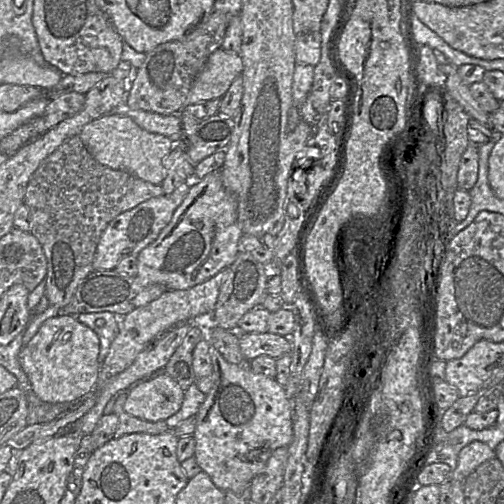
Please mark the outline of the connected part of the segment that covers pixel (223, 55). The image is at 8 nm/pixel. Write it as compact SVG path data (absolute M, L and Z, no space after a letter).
M216 49L195 77L186 105L222 98L242 71L243 61L239 53Z

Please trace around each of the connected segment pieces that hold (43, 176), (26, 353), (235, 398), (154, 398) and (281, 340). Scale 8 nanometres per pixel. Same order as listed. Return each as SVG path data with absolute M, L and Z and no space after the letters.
M74 136L47 157L32 175L24 196L24 204L32 219L32 235L39 241L47 261L45 295L49 304L59 309L72 299L78 286L93 270L92 262L100 237L108 224L120 214L139 204L164 195L161 185L141 180L125 171L99 164L87 151L80 136Z
M58 314L45 320L32 339L19 353L21 368L27 375L31 391L46 403L73 403L98 385L100 362L98 360L100 341L96 333L81 324L75 316Z
M212 345L209 354L213 366L214 384L196 415L197 422L193 435L194 457L216 487L222 491L242 493L245 489L249 489L253 478L264 469L272 453L292 443L292 399L275 379L254 373L249 367L249 362L243 365L231 364Z
M169 375L136 383L127 392L123 410L149 422L166 421L183 403L185 391Z
M269 332L240 334L239 346L248 361L262 355L276 360L283 355L290 355L292 350L290 339Z

